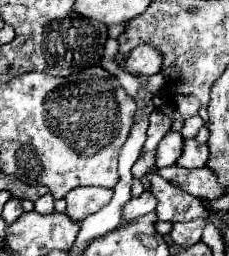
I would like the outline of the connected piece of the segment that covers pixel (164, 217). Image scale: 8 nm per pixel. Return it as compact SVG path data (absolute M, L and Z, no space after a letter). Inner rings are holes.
M146 173L146 177L150 181L150 191L158 199L156 213L160 221L174 223L174 221L190 221L196 217L202 217L202 219L210 217L206 207L202 205L202 199L176 189L168 181L164 181L158 173Z

